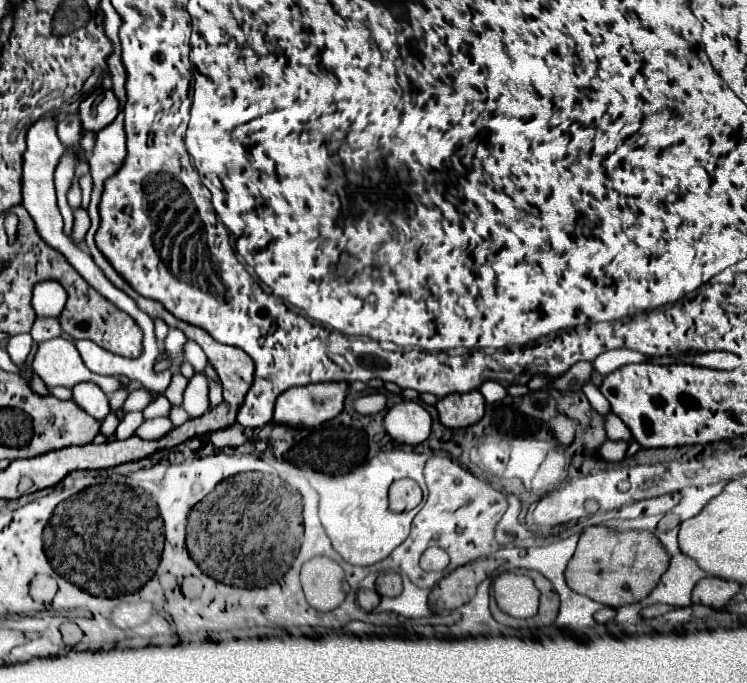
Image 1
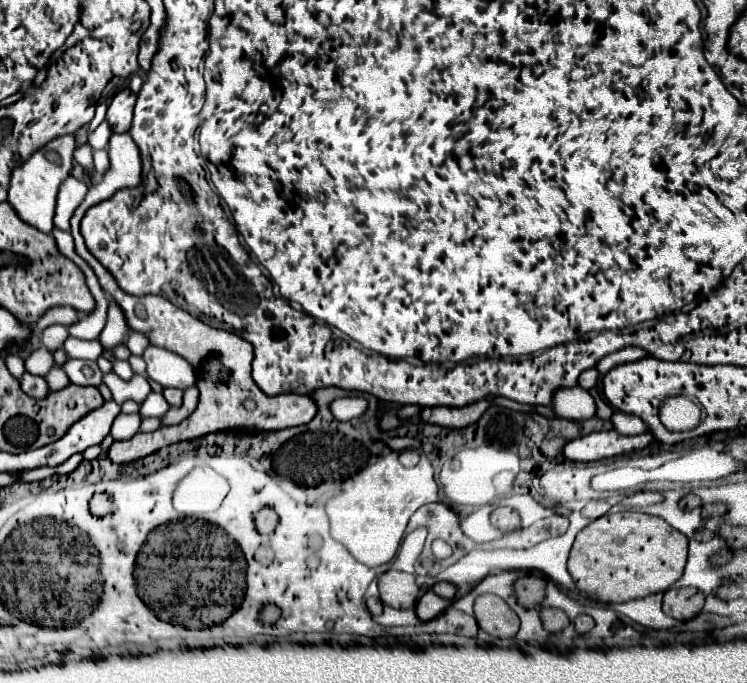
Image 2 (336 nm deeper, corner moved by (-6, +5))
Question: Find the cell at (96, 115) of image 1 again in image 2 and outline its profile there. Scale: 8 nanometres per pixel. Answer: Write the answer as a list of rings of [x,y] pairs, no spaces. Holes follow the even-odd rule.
[[[123,88],[113,102],[107,108],[107,122],[111,124],[113,132],[127,132],[131,128],[131,118],[133,118],[133,106],[135,106],[135,92],[131,88]]]

